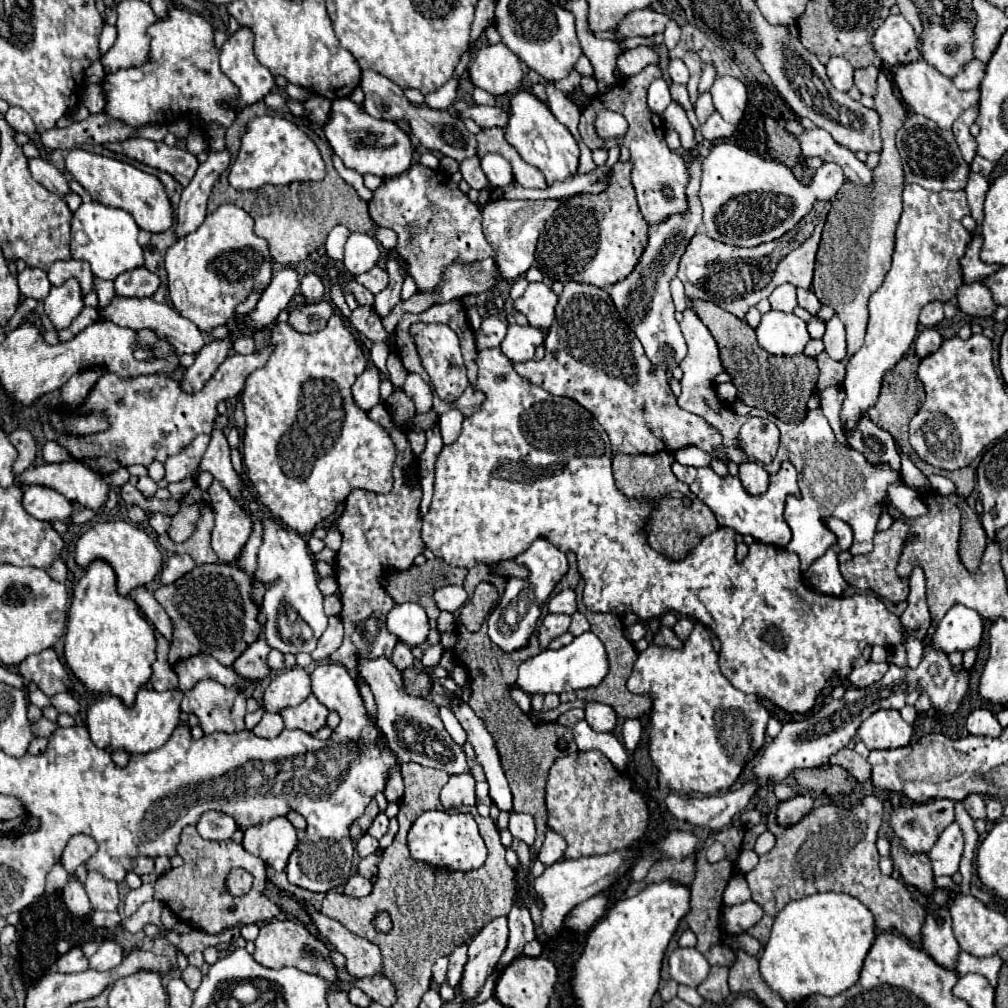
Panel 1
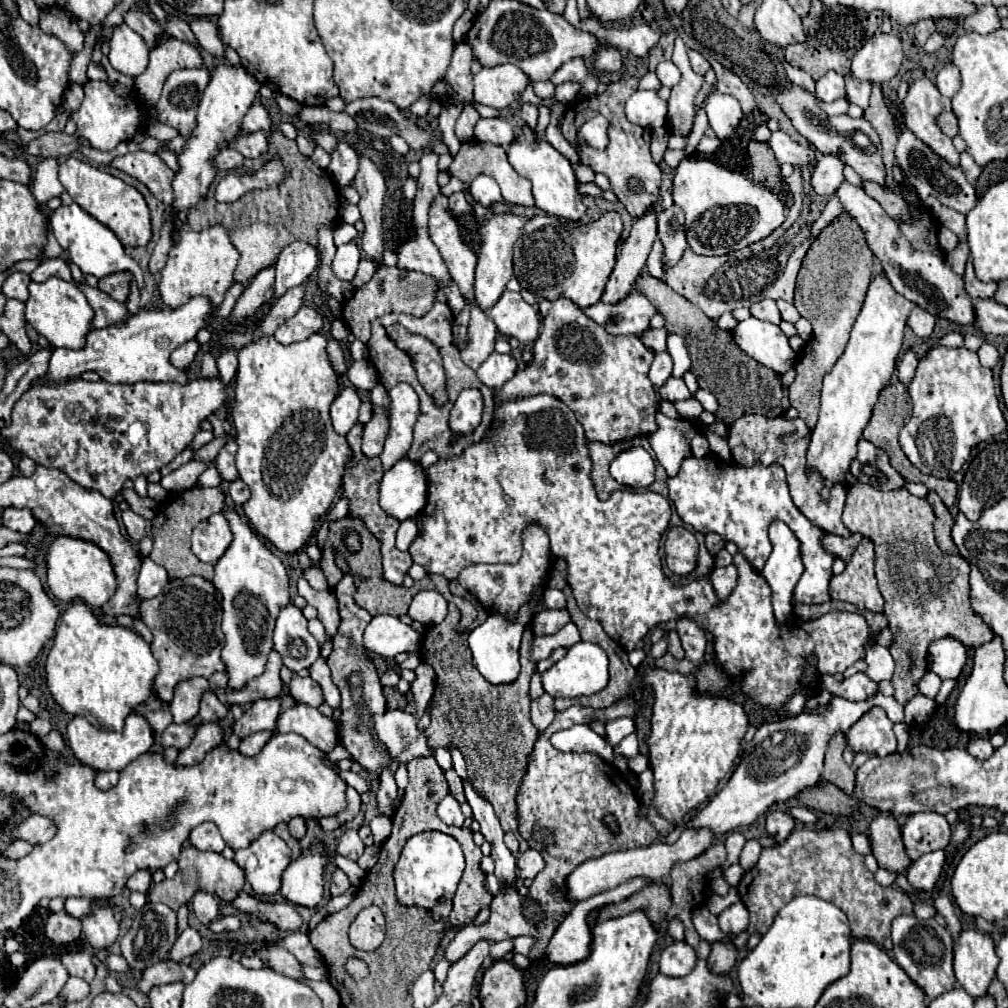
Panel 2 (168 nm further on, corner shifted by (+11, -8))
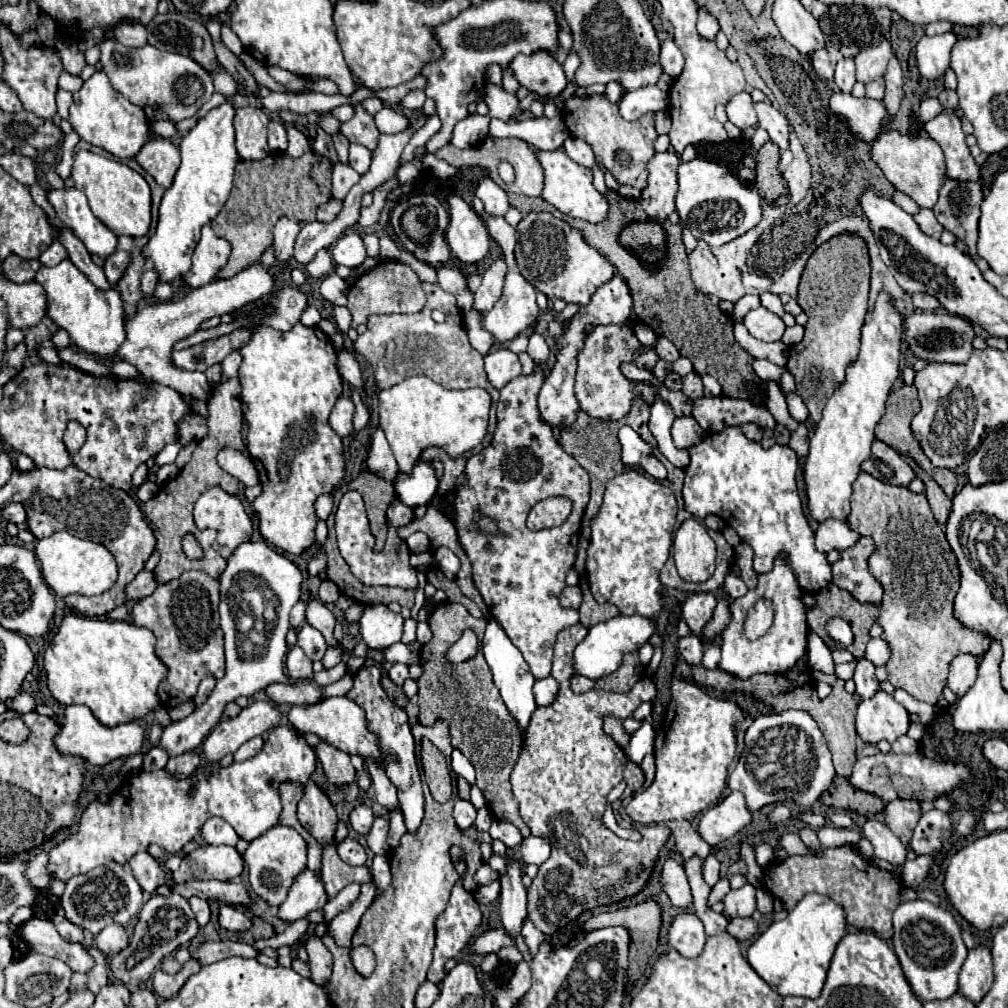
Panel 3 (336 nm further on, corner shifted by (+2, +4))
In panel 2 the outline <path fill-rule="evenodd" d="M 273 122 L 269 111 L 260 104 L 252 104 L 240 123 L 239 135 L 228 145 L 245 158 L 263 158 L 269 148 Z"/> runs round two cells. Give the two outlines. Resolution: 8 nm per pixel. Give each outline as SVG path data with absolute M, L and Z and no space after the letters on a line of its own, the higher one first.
M252 104L240 123L239 135L246 136L263 129L272 129L273 122L269 111L260 104Z
M263 129L246 136L236 135L228 146L236 148L245 158L263 158L269 150L271 131Z

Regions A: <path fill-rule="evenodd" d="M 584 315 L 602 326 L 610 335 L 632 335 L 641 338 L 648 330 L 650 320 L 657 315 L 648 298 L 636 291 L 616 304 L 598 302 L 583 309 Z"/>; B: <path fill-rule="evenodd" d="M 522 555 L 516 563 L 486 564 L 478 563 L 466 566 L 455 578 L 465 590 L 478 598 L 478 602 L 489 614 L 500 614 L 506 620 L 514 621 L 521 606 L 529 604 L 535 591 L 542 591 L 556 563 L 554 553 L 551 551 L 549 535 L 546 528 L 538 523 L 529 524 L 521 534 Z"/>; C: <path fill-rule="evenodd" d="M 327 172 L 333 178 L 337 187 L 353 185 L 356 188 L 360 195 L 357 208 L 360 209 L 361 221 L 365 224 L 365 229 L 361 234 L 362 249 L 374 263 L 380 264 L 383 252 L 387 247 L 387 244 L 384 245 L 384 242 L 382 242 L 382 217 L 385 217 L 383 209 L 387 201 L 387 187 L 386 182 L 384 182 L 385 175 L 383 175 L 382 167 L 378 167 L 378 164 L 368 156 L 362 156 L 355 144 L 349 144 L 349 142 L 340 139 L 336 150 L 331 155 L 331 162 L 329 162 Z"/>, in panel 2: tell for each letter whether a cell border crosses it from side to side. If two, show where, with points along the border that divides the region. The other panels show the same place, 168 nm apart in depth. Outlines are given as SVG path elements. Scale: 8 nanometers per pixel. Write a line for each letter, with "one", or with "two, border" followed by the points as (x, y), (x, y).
A: one
B: one
C: two, border (361, 155), (358, 158), (358, 169), (351, 181), (352, 184)

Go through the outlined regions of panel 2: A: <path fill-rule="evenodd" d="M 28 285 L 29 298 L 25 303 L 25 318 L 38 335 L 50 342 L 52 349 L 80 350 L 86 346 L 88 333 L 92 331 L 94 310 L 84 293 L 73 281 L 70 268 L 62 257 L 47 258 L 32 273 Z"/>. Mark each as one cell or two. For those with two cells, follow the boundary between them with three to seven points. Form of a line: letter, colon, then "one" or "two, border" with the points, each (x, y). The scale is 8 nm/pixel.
A: two, border (31, 281), (44, 281), (52, 275), (72, 281)

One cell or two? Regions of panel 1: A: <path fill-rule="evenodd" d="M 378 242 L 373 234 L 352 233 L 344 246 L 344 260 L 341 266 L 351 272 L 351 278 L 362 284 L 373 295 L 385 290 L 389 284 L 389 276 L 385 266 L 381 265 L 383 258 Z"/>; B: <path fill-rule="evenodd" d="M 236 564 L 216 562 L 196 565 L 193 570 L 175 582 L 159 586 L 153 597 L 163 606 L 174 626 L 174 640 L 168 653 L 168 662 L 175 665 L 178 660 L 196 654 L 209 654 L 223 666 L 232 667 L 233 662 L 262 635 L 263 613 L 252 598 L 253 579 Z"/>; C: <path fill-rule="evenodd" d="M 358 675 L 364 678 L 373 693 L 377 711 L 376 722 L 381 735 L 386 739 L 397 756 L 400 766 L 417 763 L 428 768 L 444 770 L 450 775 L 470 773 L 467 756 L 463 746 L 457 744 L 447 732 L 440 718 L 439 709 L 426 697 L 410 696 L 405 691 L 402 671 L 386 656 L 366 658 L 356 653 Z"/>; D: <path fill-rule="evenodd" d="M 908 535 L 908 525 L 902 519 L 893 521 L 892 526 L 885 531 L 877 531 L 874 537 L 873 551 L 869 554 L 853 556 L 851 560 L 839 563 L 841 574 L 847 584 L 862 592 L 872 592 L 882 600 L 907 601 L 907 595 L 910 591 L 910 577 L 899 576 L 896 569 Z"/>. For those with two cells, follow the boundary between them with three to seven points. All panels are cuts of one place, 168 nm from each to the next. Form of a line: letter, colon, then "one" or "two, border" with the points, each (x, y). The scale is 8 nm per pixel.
A: two, border (380, 264), (378, 263), (368, 270), (358, 273), (353, 278)
B: one
C: one
D: one

